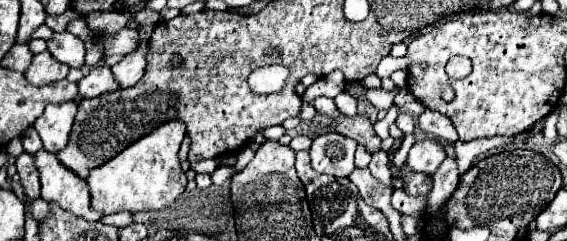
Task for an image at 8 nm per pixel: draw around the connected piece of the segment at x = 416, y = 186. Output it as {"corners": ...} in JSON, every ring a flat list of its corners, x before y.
{"corners":[[391,163,391,173,393,173,393,177,399,177,403,181,403,189,409,195,427,197,427,191,431,191,431,177,429,175,423,175,423,173,415,173,407,165,403,165,399,169,399,167,395,167]]}

